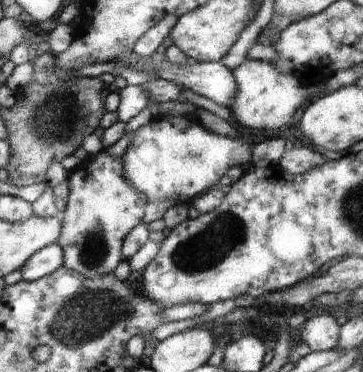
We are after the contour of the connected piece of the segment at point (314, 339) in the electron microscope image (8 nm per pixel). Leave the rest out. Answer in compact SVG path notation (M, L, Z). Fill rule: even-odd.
M317 315L308 319L302 327L300 337L312 352L331 350L339 344L341 327L338 326L334 316Z

